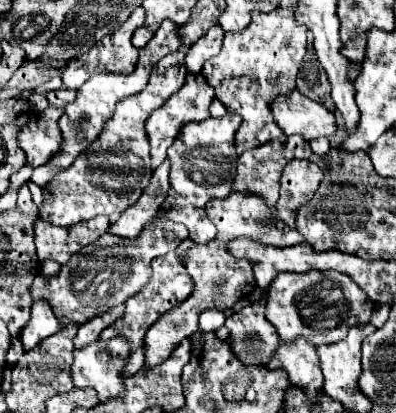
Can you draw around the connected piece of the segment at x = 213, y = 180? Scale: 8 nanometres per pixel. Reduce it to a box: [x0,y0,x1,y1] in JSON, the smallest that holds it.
[156,113,241,243]

